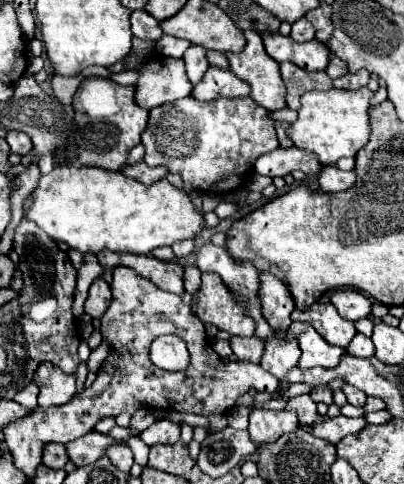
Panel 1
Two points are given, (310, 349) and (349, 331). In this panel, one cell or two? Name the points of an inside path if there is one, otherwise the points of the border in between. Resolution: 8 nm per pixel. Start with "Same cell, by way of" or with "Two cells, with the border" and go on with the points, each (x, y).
Two cells, with the border (292, 321), (309, 323), (329, 344), (346, 349)

